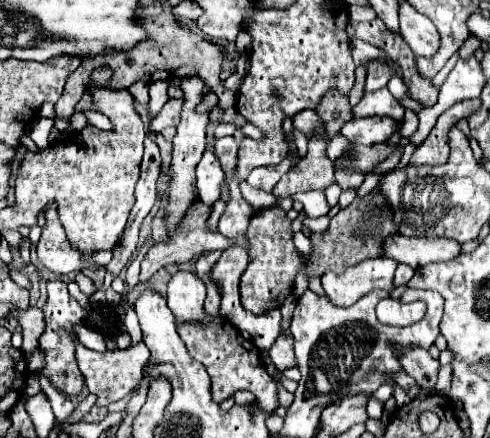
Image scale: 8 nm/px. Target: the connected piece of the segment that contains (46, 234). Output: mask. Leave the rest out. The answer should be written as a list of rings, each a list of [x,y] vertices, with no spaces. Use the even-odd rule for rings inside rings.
[[[56,206],[46,208],[46,228],[42,230],[42,238],[36,246],[36,254],[46,270],[60,276],[88,268],[88,264],[80,260],[82,252],[74,250],[68,244],[68,238],[56,214]]]

